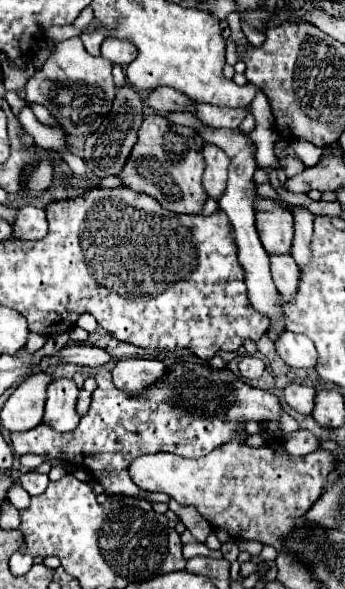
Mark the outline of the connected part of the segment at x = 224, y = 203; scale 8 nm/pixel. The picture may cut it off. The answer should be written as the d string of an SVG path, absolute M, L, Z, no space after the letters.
M173 112L166 116L170 123L183 125L194 129L202 135L206 141L218 145L230 159L228 167L228 181L226 181L226 191L218 199L220 211L228 217L232 225L232 237L238 247L238 261L244 267L246 273L246 289L248 289L248 299L256 311L260 311L268 321L270 329L276 331L278 335L286 331L286 313L284 313L284 303L280 301L280 295L274 287L272 275L270 275L270 259L260 243L258 231L256 231L256 183L254 183L254 171L256 171L256 145L250 139L248 133L244 133L240 127L238 129L214 129L204 125L195 114L191 112Z

